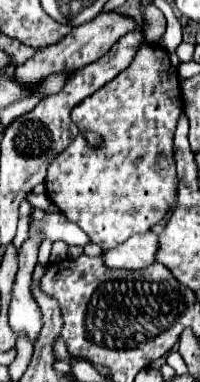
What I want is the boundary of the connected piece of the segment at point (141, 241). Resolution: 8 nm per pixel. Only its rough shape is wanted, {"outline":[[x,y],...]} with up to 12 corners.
{"outline":[[131,235],[103,251],[109,269],[141,269],[153,263],[157,235]]}

